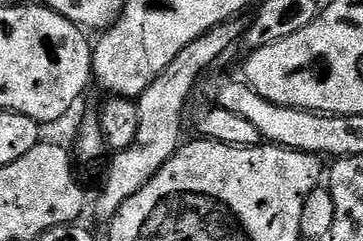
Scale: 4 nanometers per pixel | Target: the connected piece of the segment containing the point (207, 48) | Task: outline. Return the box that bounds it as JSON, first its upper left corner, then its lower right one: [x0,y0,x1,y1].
[97,18,247,218]

